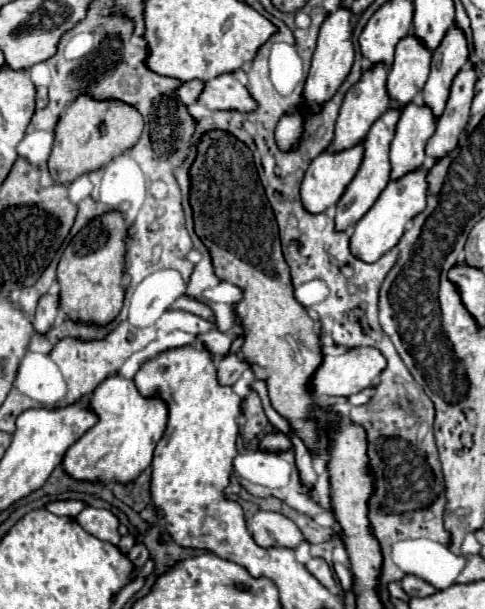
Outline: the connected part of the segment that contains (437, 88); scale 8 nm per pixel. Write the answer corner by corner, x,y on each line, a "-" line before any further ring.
452,26
444,36
442,44
432,52
430,78
422,90
424,104
432,108
432,114
436,116
436,120
444,114
452,80
464,68
466,62
468,62
466,38
462,30

